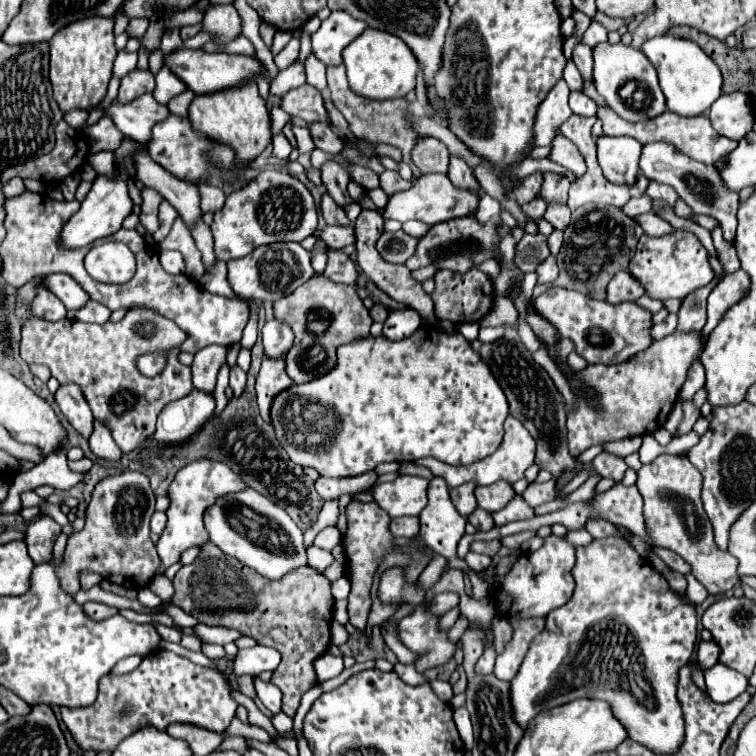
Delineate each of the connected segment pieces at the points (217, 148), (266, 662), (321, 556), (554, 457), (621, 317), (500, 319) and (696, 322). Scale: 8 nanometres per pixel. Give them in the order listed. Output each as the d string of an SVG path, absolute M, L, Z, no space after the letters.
M168 114L168 120L160 120L160 124L152 128L152 140L148 142L148 152L152 160L162 168L166 168L172 176L182 178L186 182L194 182L194 184L198 184L200 178L206 178L214 166L228 170L236 162L234 158L236 152L228 144L212 142L212 138L196 132L188 118L182 118L176 114Z
M252 646L246 650L238 650L236 658L234 658L234 674L242 676L242 674L250 674L250 676L258 676L264 670L274 670L280 662L280 652L276 652L274 648L268 646Z
M316 546L308 548L308 565L322 573L327 567L329 567L334 561L331 552L320 549Z
M478 340L470 342L472 348L482 356L482 360L490 366L494 378L498 380L500 388L504 390L510 414L524 422L526 430L534 436L538 448L536 448L536 464L544 470L552 472L554 478L560 476L562 470L574 468L574 458L568 452L566 444L566 408L562 402L562 396L558 394L554 382L546 374L546 370L534 362L532 354L526 350L522 342L514 340L496 340L492 344L482 344Z
M548 286L548 290L538 298L532 298L530 304L536 314L546 318L556 328L560 338L570 338L576 346L576 352L590 364L612 364L612 360L614 364L620 364L624 360L630 360L638 352L644 352L654 342L650 336L650 330L654 326L652 312L634 302L614 306L604 300L584 296L582 292Z
M496 296L494 298L494 304L492 304L492 310L478 322L480 326L502 326L502 324L514 324L518 318L518 312L512 304L510 298L502 298L502 296Z
M718 276L704 288L698 288L696 292L688 294L682 300L680 312L678 312L678 330L702 330L706 324L706 298L710 290L716 286Z

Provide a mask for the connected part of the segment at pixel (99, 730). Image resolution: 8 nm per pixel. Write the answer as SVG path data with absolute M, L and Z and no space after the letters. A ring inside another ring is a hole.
M154 650L142 664L122 676L104 676L100 680L98 700L88 708L62 708L62 720L72 732L74 740L84 748L114 750L120 740L140 730L146 724L166 730L172 722L188 722L214 732L222 732L236 714L236 700L230 692L230 682L224 672L192 664L188 658Z

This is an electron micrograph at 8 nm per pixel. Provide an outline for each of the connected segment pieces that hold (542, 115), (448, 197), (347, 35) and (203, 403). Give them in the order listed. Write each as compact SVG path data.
M564 80L556 84L552 92L548 92L536 114L536 124L532 128L536 132L536 140L532 140L532 144L548 146L556 134L556 128L560 128L564 120L568 120L568 116L572 114L568 106L568 92L570 90L564 84Z
M424 174L420 176L410 190L404 192L396 192L396 196L388 198L388 204L384 208L386 218L398 220L398 222L406 222L406 220L422 220L430 226L450 220L450 218L458 218L458 216L466 216L476 212L478 208L478 196L472 194L470 190L460 190L456 188L446 174Z
M334 10L314 32L312 38L312 54L324 62L326 66L342 64L342 50L360 36L368 26L362 20L348 16L348 12Z
M192 388L192 392L180 400L168 404L156 424L156 440L170 444L170 442L184 442L204 424L216 408L216 400L212 392L200 392Z

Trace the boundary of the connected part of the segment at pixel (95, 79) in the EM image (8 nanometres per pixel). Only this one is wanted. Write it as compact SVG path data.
M90 16L88 20L76 20L68 26L64 26L56 36L52 36L50 44L50 82L54 90L54 98L62 112L74 110L74 108L94 108L98 102L104 100L108 82L112 78L112 64L118 54L114 46L114 20L104 16Z

